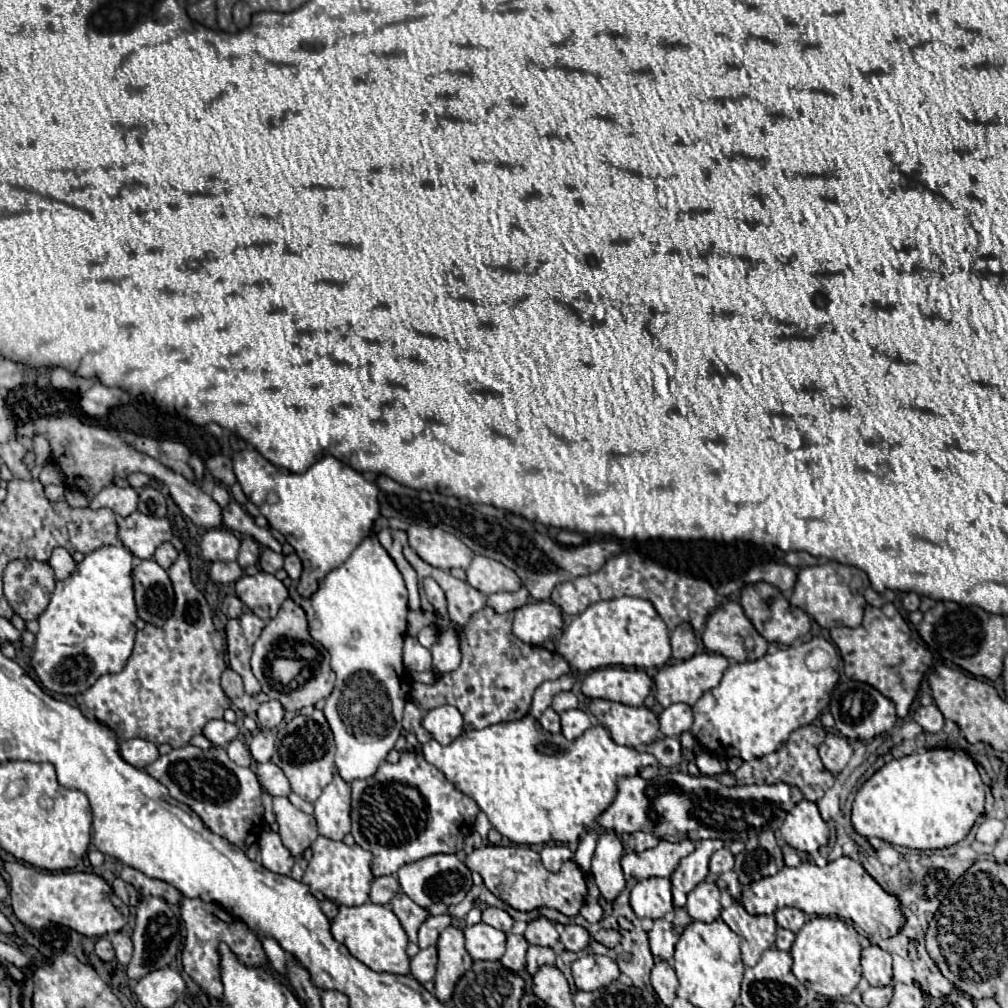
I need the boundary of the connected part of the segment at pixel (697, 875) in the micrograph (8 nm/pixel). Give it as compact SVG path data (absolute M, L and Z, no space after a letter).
M699 840L695 850L679 862L679 868L671 874L675 906L685 906L687 894L709 874L711 854L723 846L723 840Z

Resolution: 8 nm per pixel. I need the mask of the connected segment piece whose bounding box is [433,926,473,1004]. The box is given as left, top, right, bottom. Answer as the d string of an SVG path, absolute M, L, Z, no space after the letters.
M455 926L443 930L437 942L437 950L439 950L439 964L437 964L437 976L433 980L435 996L439 998L439 1002L447 1004L451 1002L455 984L473 966L473 960L463 946L463 932Z

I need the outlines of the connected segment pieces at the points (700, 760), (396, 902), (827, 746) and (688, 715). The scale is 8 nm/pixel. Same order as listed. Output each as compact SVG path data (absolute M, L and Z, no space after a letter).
M701 754L695 758L697 764L699 764L699 770L707 776L715 776L715 774L721 774L721 772L727 772L727 762L725 758L719 758L715 754Z
M397 892L393 896L393 900L389 902L391 910L395 912L395 916L401 920L405 932L409 934L409 946L407 946L407 954L409 958L413 958L419 952L419 944L417 944L417 930L419 926L429 918L429 910L417 906L407 894Z
M827 734L825 742L819 746L819 756L823 760L825 770L829 770L831 774L839 774L849 764L849 760L853 756L853 748L845 738Z
M671 704L669 708L663 710L659 716L661 722L661 732L665 736L679 736L685 730L691 730L693 726L693 708L687 704Z

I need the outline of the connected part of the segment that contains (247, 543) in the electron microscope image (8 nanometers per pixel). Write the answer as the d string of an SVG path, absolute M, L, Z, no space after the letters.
M247 536L247 538L241 540L241 550L239 550L239 558L237 558L237 562L239 562L241 568L259 562L259 544L257 544L253 538Z

